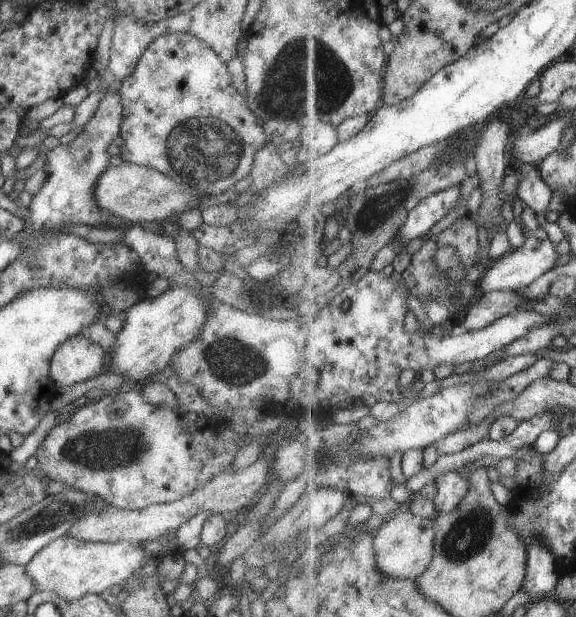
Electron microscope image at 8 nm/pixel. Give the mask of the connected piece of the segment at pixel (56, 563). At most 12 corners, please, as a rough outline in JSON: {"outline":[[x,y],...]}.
{"outline":[[62,535],[24,565],[34,591],[74,601],[122,585],[140,542]]}

